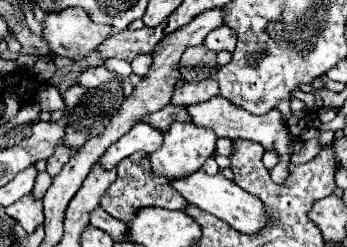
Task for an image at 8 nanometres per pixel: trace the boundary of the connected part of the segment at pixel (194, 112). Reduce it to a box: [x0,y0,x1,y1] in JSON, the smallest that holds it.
[185,96,303,156]

